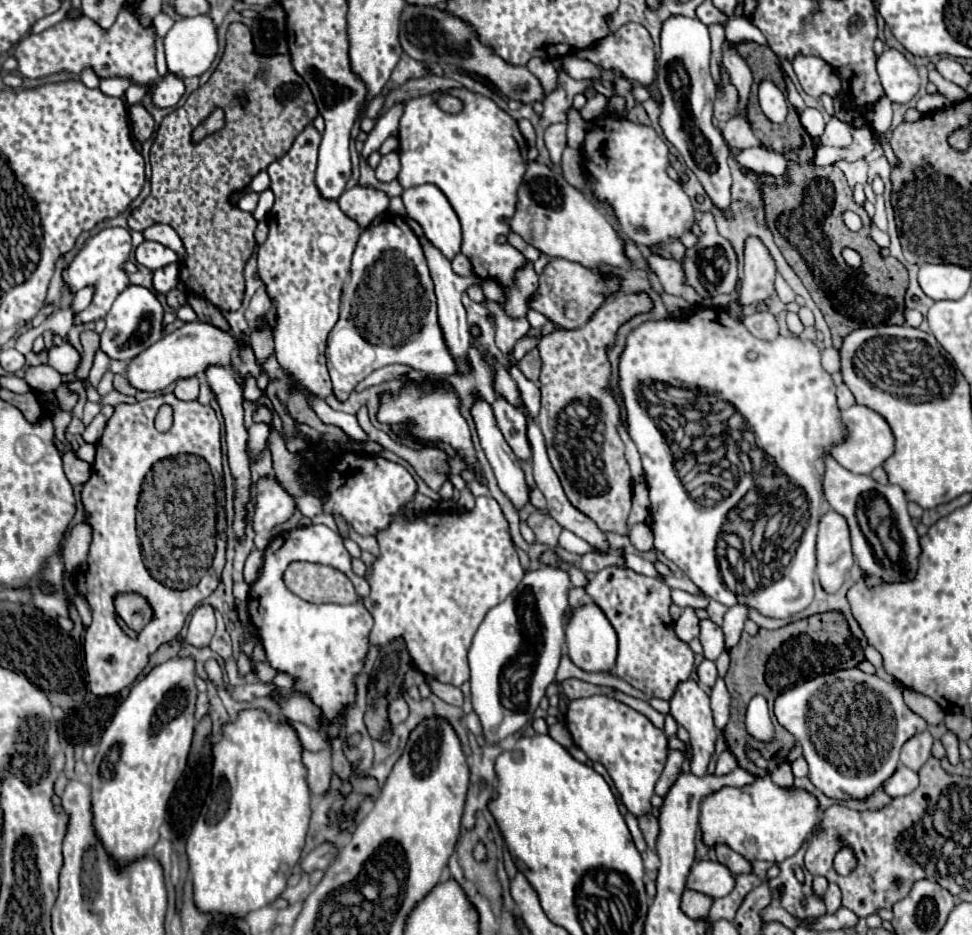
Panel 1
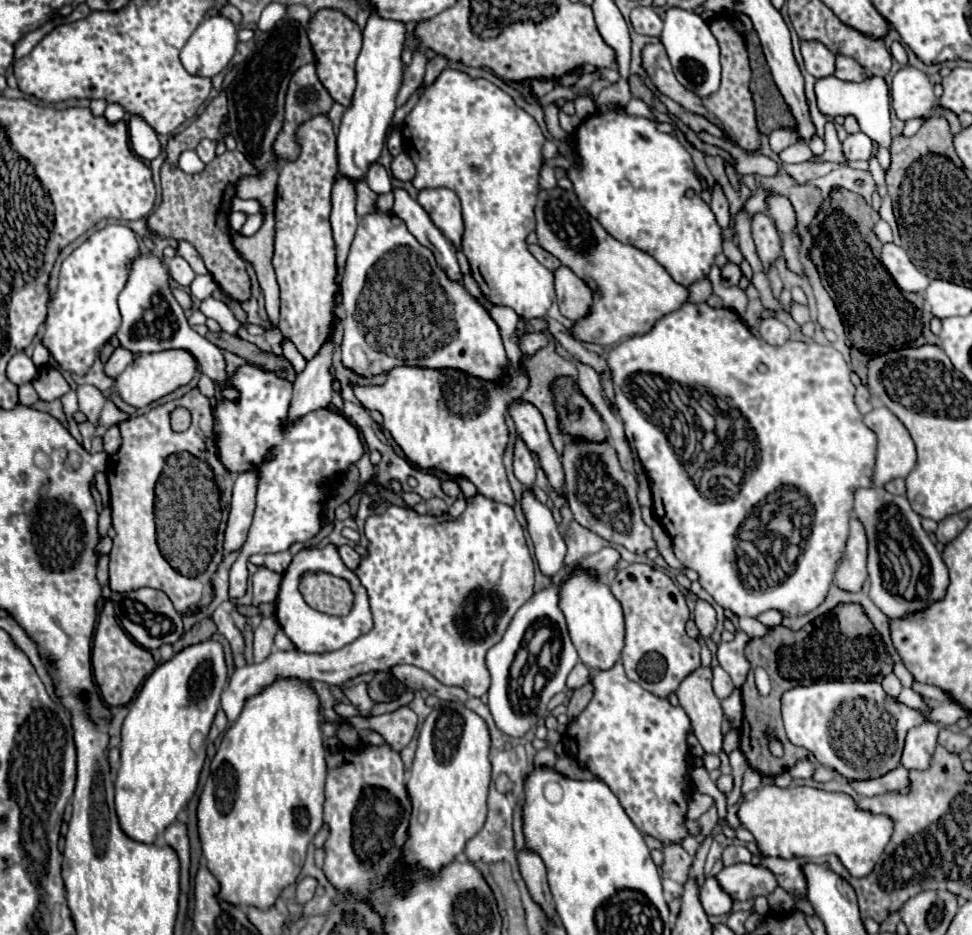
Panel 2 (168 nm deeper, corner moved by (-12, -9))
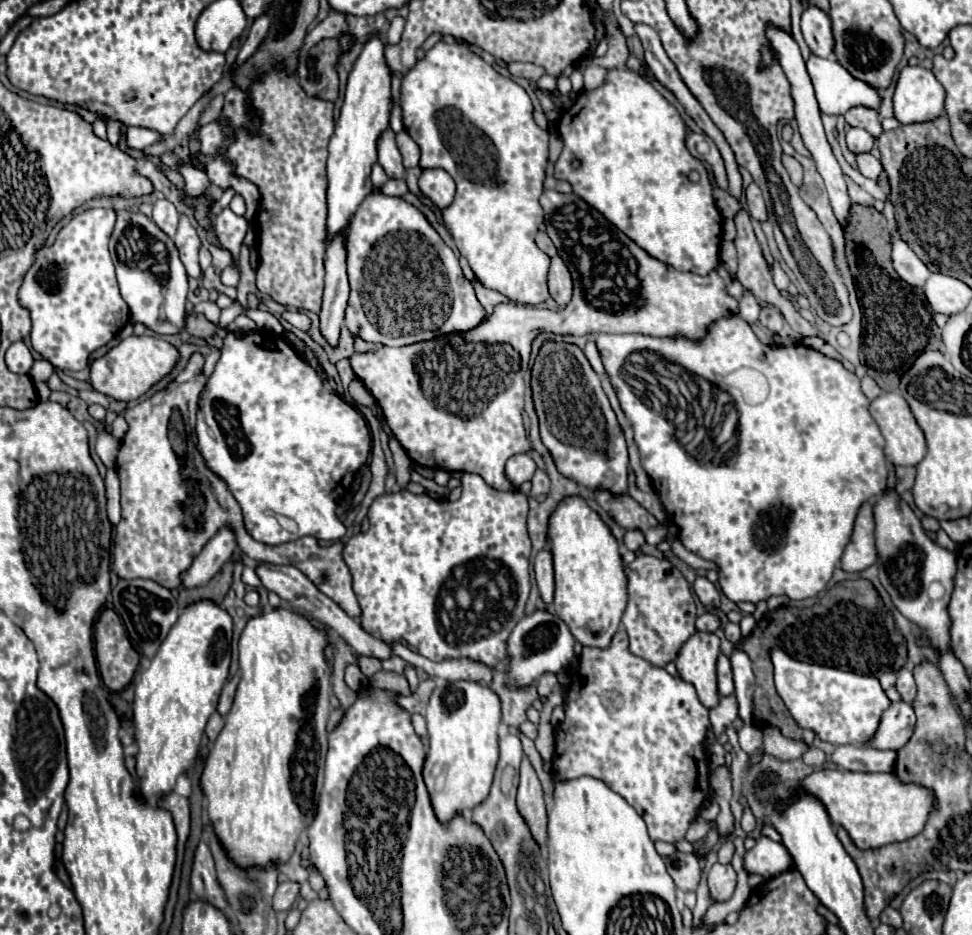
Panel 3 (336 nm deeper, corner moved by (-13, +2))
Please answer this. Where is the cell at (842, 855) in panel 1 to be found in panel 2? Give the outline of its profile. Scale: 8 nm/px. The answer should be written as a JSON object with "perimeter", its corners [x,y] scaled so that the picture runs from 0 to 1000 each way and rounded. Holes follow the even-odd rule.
{"perimeter":[[[789,839],[760,862],[758,875],[777,894],[783,916],[836,920],[859,913],[878,939],[890,939],[898,933],[919,890],[919,881],[913,873],[884,866],[876,851],[832,841],[801,843]]]}

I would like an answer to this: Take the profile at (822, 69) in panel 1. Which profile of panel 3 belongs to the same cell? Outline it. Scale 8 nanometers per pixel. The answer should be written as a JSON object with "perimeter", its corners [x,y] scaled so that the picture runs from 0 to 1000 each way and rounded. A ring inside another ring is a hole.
{"perimeter":[[[831,1],[831,7],[825,14],[825,37],[835,57],[844,61],[856,59],[856,25],[852,14],[837,1]]]}

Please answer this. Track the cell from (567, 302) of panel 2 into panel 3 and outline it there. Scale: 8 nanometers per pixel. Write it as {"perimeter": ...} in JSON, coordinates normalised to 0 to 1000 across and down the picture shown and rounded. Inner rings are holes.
{"perimeter":[[[574,273],[568,275],[566,288],[564,288],[564,311],[566,311],[566,318],[576,328],[580,328],[588,318],[588,296]]]}

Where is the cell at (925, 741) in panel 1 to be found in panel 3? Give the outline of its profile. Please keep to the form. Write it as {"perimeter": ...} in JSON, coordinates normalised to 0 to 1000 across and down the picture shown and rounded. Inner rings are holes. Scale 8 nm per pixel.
{"perimeter":[[[930,750],[918,752],[905,767],[903,782],[899,788],[891,795],[899,801],[918,801],[924,803],[930,793],[938,786],[938,775],[942,773],[942,765],[938,763],[938,756]]]}

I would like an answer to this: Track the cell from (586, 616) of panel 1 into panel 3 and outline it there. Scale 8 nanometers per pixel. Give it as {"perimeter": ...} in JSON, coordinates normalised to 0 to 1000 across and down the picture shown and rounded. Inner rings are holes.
{"perimeter":[[[580,532],[564,553],[564,587],[570,600],[572,658],[599,690],[626,692],[646,643],[638,583],[628,564],[599,532]]]}

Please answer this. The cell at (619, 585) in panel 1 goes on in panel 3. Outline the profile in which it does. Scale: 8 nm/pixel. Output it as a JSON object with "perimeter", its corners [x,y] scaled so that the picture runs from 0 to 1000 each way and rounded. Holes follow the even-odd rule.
{"perimeter":[[[658,591],[650,602],[644,604],[646,617],[646,649],[640,660],[640,668],[648,681],[648,694],[665,707],[685,713],[687,707],[695,705],[700,690],[716,675],[716,647],[710,634],[710,624],[702,613],[687,600]]]}

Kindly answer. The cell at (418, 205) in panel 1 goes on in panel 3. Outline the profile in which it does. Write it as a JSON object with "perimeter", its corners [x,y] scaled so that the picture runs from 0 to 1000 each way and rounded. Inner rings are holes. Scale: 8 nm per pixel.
{"perimeter":[[[436,181],[430,194],[434,206],[444,213],[444,217],[449,217],[453,224],[461,221],[467,213],[467,191],[457,183],[457,181]]]}

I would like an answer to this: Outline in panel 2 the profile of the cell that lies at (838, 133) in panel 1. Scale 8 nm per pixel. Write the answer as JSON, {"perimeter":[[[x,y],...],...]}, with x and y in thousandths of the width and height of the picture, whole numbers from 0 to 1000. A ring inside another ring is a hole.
{"perimeter":[[[888,141],[876,143],[867,150],[867,167],[871,171],[894,171],[896,169],[896,158],[898,158],[898,152]]]}

